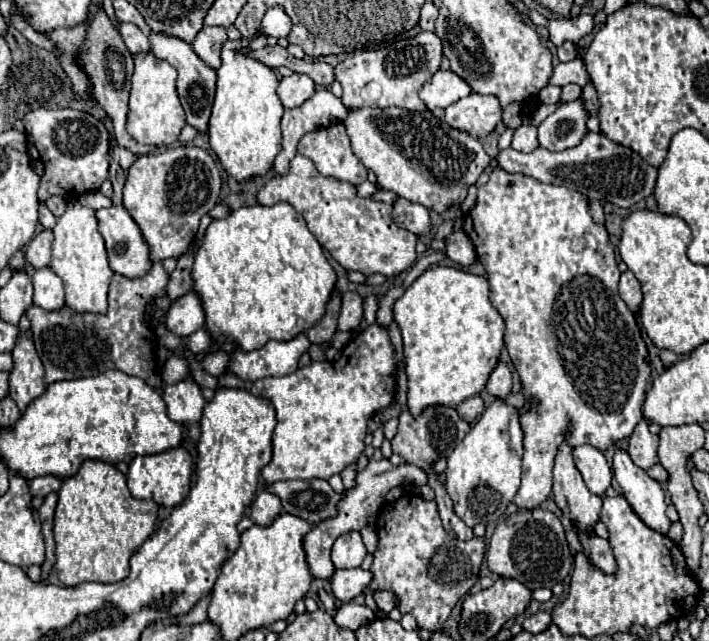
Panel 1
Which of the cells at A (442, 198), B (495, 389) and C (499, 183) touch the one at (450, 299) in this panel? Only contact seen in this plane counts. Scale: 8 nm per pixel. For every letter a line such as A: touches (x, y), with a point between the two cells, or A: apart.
A: apart
B: touches (489, 374)
C: touches (497, 310)

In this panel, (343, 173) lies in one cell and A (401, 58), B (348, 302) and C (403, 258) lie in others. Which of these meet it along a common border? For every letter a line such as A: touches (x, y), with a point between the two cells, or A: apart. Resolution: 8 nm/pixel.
A: apart
B: apart
C: touches (322, 173)

